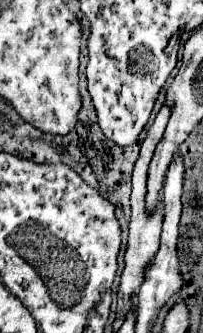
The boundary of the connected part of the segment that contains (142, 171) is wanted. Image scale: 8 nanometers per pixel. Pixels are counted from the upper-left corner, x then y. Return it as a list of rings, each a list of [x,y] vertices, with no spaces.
[[[164,104],[154,120],[154,124],[148,128],[148,134],[140,146],[140,156],[136,160],[136,166],[134,166],[134,174],[132,174],[132,218],[130,218],[130,236],[128,236],[128,248],[126,248],[126,254],[124,254],[124,272],[122,272],[122,280],[120,280],[120,296],[124,298],[124,314],[126,310],[130,310],[130,294],[136,294],[138,292],[138,286],[142,284],[142,274],[144,274],[144,266],[148,266],[148,262],[152,260],[152,256],[158,252],[158,242],[160,242],[160,230],[162,230],[162,218],[164,218],[164,204],[162,200],[158,200],[156,208],[152,212],[148,212],[146,208],[146,180],[148,180],[148,166],[150,166],[150,160],[152,160],[152,154],[154,154],[154,148],[156,144],[160,142],[164,130],[166,130],[166,124],[170,120],[170,110],[172,106],[170,104]]]

